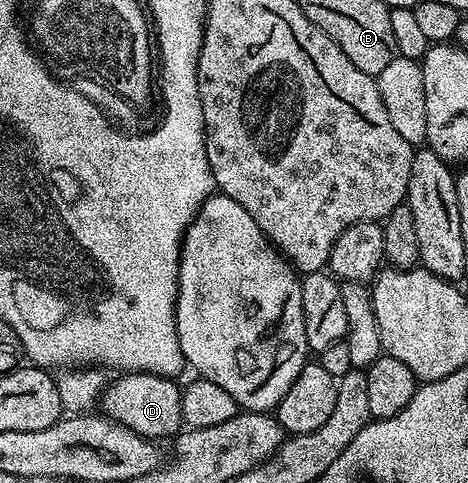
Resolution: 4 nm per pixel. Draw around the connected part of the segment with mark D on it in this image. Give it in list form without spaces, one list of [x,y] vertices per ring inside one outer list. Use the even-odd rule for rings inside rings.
[[[128,371],[126,374],[120,375],[123,376],[120,380],[112,379],[110,383],[108,383],[107,387],[104,388],[103,394],[101,397],[101,412],[102,415],[106,416],[109,420],[118,420],[121,426],[125,426],[129,430],[133,430],[137,434],[141,434],[142,436],[147,437],[148,440],[154,440],[156,442],[163,442],[163,439],[168,436],[168,438],[174,438],[179,435],[181,429],[184,427],[183,423],[183,411],[181,410],[181,398],[183,397],[183,393],[181,391],[180,385],[175,385],[176,381],[172,379],[170,376],[158,376],[157,374],[153,374],[152,372],[130,372]]]

